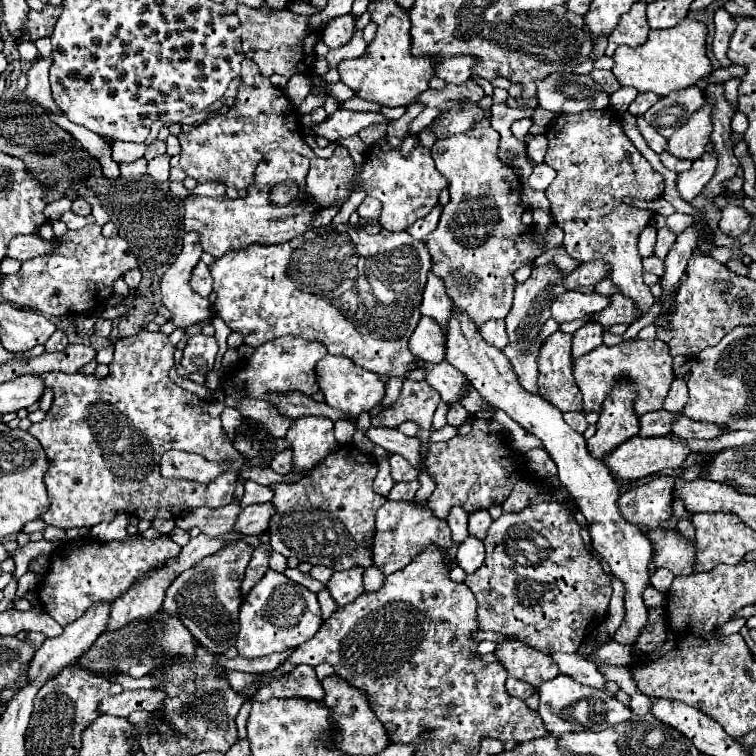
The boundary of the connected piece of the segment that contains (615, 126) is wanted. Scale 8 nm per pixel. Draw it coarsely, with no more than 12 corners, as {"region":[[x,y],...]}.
{"region":[[611,108],[559,114],[545,190],[563,246],[641,312],[637,238],[665,178]]}

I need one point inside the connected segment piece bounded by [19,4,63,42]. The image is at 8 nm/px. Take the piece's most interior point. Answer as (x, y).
(40, 24)

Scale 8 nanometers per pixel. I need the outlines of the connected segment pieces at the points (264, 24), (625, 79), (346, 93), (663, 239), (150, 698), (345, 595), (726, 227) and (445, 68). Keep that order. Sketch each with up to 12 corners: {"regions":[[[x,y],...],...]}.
{"regions":[[[237,4],[243,52],[263,76],[313,74],[327,22]],[[683,18],[619,46],[621,86],[669,96],[707,78],[707,26]],[[343,82],[325,84],[327,96],[345,102],[355,96]],[[661,228],[657,232],[655,256],[665,258],[677,234]],[[123,690],[103,700],[101,712],[129,716],[155,712],[163,690]],[[363,568],[333,572],[327,588],[339,606],[363,594]],[[727,204],[719,222],[727,236],[739,238],[751,216]],[[471,56],[441,58],[435,76],[447,84],[469,80]]]}

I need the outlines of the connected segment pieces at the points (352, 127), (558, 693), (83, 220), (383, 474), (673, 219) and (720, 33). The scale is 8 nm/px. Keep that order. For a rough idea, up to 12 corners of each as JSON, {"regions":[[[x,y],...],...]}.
{"regions":[[[339,108],[313,128],[313,134],[337,142],[361,128],[387,122],[379,112]],[[565,674],[539,686],[553,734],[605,730],[631,718],[623,702]],[[73,212],[61,214],[69,230],[79,230],[95,222],[93,216],[77,216]],[[389,458],[379,460],[373,488],[387,498],[395,484],[389,474]],[[679,214],[667,216],[667,228],[677,234],[693,224],[693,216]],[[725,8],[715,10],[713,54],[731,66],[727,46],[735,20]]]}

